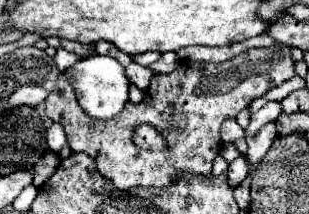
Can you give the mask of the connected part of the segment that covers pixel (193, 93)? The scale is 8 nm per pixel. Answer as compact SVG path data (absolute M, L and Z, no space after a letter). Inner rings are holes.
M285 44L251 48L233 60L219 64L189 62L185 66L183 60L171 74L155 74L145 98L139 104L127 102L127 106L109 122L93 122L85 116L77 100L69 94L69 78L61 74L57 88L45 100L45 114L63 126L69 148L73 148L73 152L89 154L95 160L97 170L119 190L127 190L131 186L169 188L175 180L187 174L211 176L213 160L221 148L221 122L225 118L235 118L243 108L249 108L255 98L267 94L269 88L293 78L293 64L291 48ZM141 124L155 126L155 130L165 138L169 150L145 152L135 148L133 132Z

